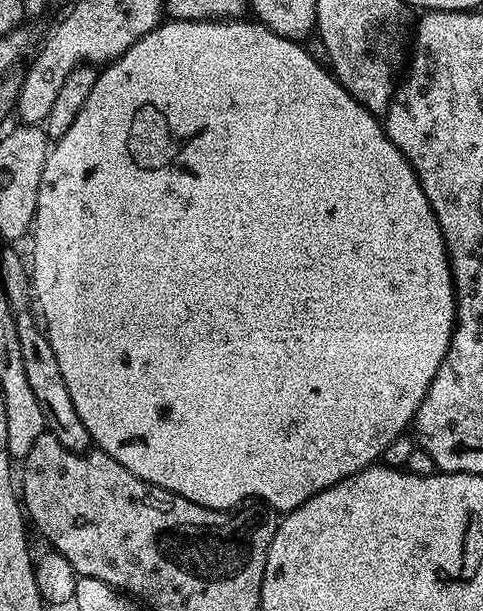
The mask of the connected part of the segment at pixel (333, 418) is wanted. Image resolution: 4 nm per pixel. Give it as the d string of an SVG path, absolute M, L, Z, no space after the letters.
M257 20L246 21L163 21L152 32L136 40L136 44L128 48L128 52L124 52L99 73L96 88L88 92L88 100L84 100L84 106L80 108L76 120L72 120L68 132L64 132L64 136L60 136L51 145L50 154L46 157L32 227L32 294L44 323L46 338L52 344L52 352L56 352L56 361L60 363L60 372L64 376L64 385L68 387L68 396L72 396L72 405L76 407L76 416L80 416L84 428L88 428L90 441L97 449L103 450L105 454L112 456L112 460L128 468L132 476L173 494L184 496L204 508L231 511L241 507L245 498L254 498L250 500L261 500L275 511L289 512L312 496L324 492L329 486L335 486L340 480L365 470L367 466L375 465L381 459L384 448L388 448L388 444L392 444L396 436L407 433L408 427L414 421L414 414L420 408L450 347L458 302L454 299L454 277L450 271L450 257L446 254L446 241L432 212L432 204L428 204L428 196L424 196L424 188L420 188L416 172L408 164L400 148L392 144L383 123L375 115L369 114L340 85L327 67L316 64L316 60L308 56L301 41L280 36Z

